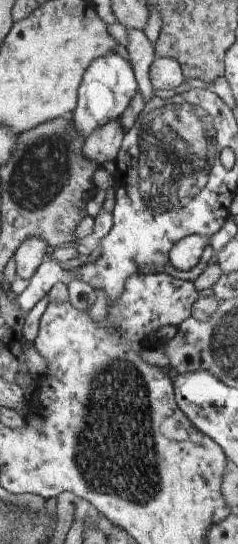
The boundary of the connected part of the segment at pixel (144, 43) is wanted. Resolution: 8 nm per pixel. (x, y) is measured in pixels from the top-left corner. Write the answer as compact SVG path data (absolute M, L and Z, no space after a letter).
M127 29L128 31L128 55L133 62L133 72L136 74L137 81L140 83L139 91L144 98L144 103L150 103L155 97L155 91L152 87L149 71L150 66L156 58L154 45L143 31L136 29Z

